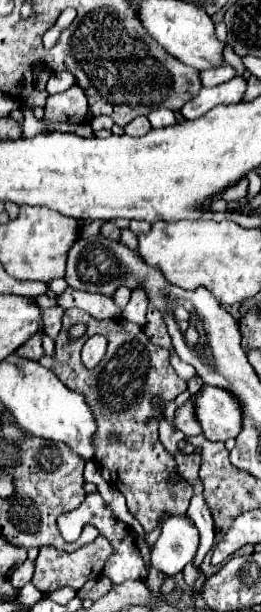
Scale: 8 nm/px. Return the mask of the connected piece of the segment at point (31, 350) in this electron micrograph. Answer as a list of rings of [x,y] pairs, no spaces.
[[[32,335],[32,339],[28,339],[28,343],[24,343],[24,347],[18,347],[16,349],[16,355],[26,357],[26,359],[32,359],[32,361],[38,361],[44,355],[42,337],[40,335]]]

